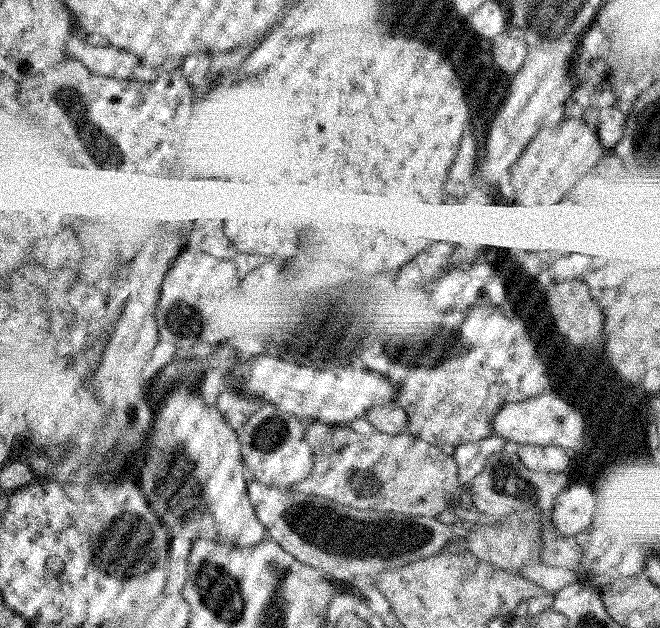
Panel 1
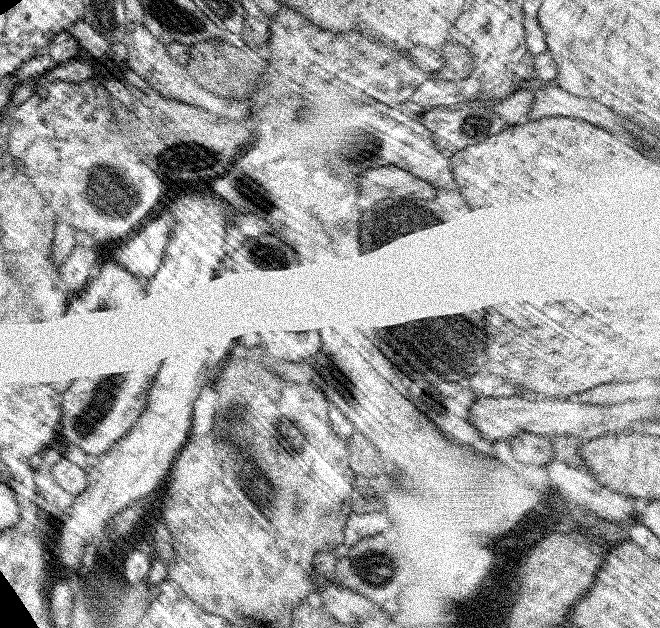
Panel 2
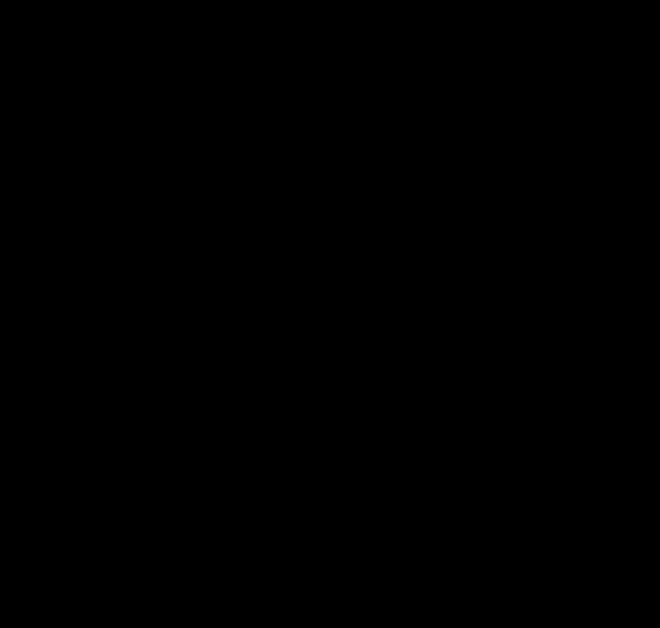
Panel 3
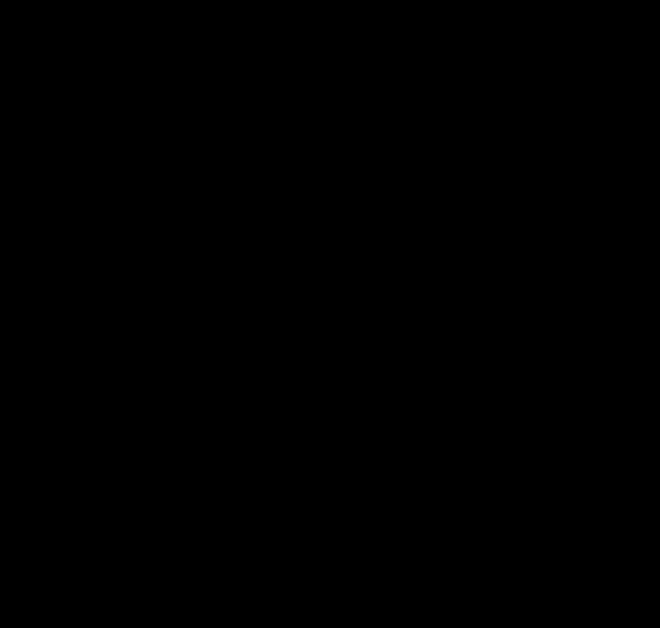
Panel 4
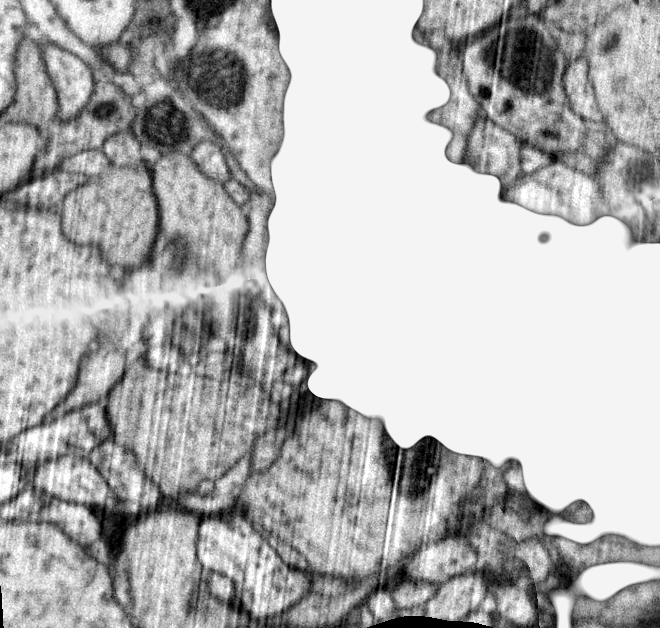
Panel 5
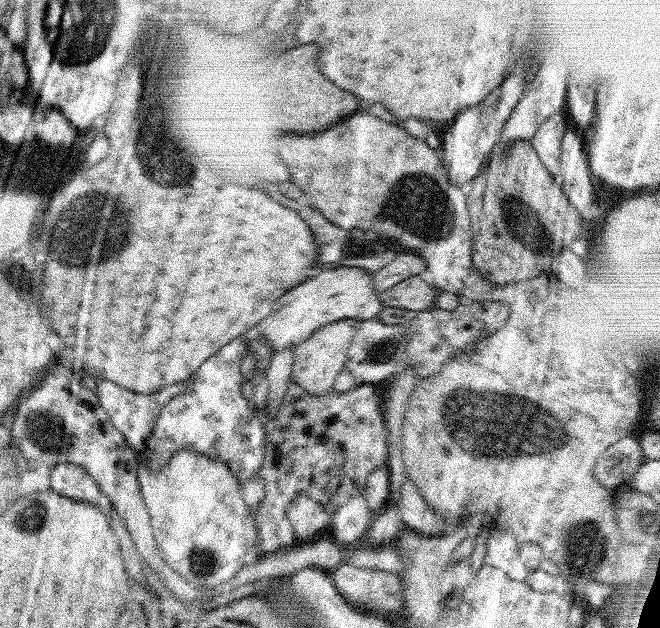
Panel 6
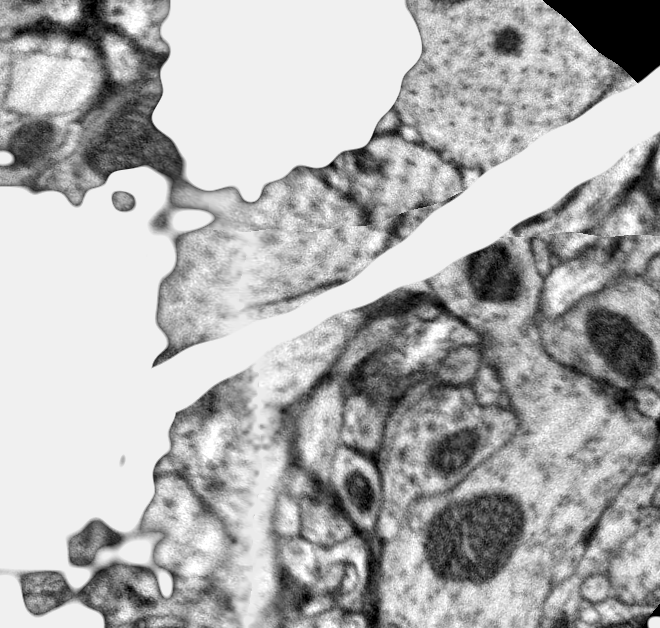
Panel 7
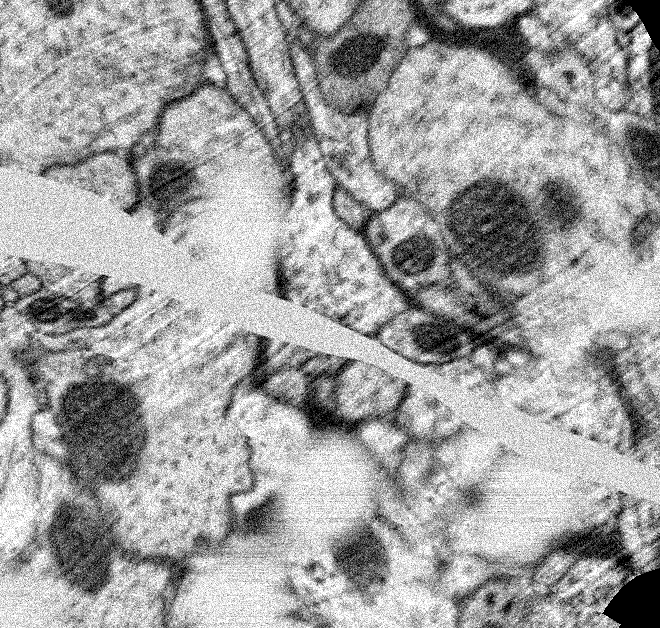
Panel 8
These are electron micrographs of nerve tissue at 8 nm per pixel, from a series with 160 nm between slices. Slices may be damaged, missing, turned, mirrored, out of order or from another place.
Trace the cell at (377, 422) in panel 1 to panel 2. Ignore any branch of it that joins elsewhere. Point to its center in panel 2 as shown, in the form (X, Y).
(363, 459)

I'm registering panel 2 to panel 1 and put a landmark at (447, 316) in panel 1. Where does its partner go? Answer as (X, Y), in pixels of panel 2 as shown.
(494, 435)

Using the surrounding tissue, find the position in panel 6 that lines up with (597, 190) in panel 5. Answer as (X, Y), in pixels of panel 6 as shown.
(156, 538)

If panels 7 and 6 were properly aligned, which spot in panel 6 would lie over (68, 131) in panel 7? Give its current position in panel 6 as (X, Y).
(53, 244)

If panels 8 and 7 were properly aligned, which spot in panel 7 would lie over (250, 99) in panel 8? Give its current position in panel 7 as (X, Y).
(552, 252)

